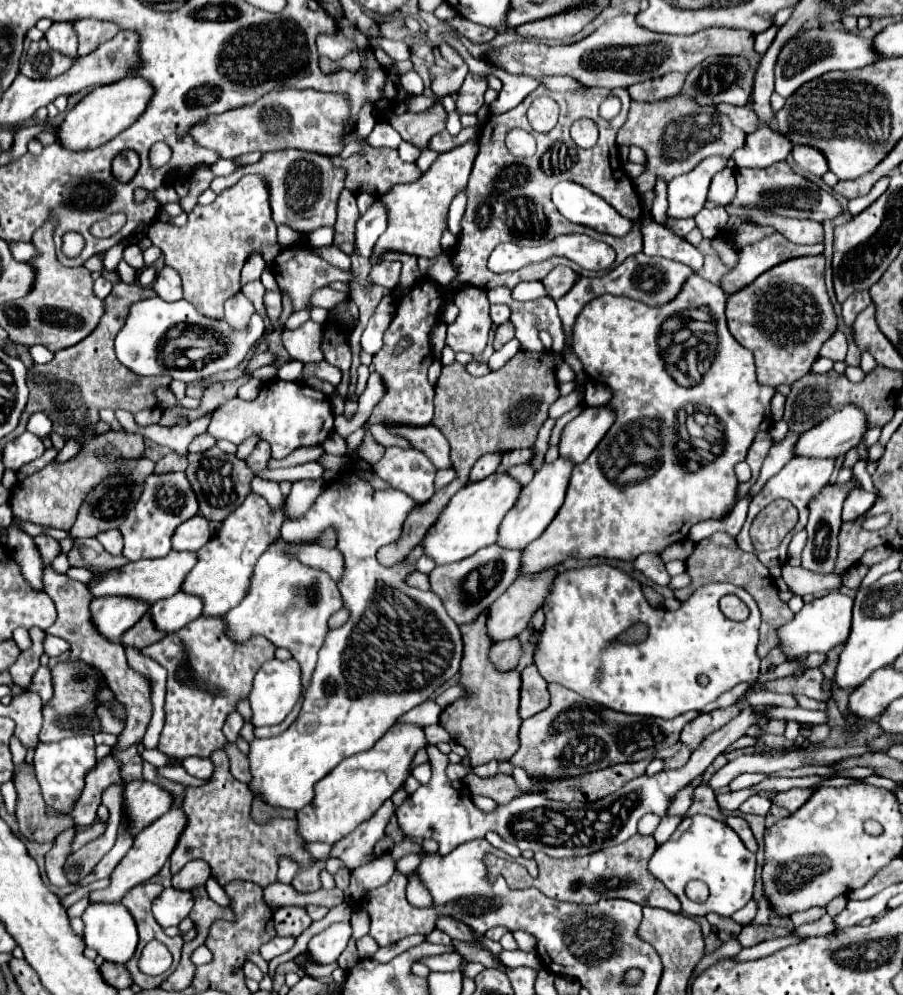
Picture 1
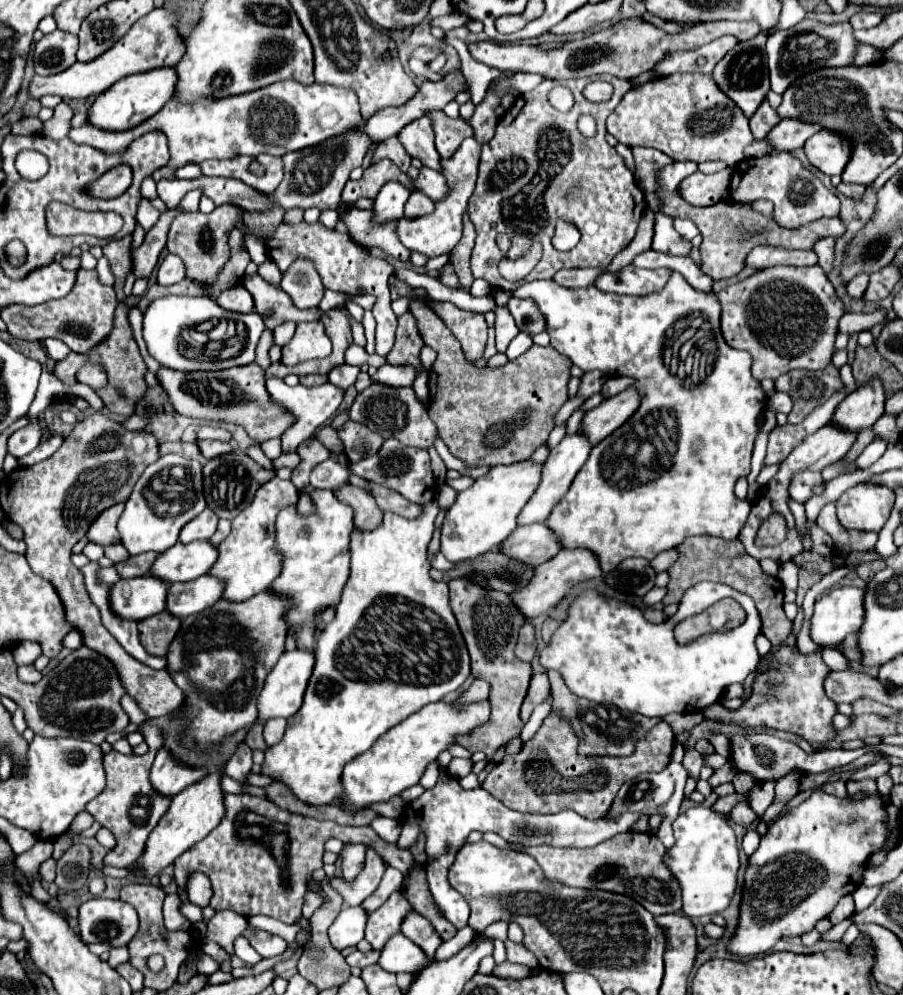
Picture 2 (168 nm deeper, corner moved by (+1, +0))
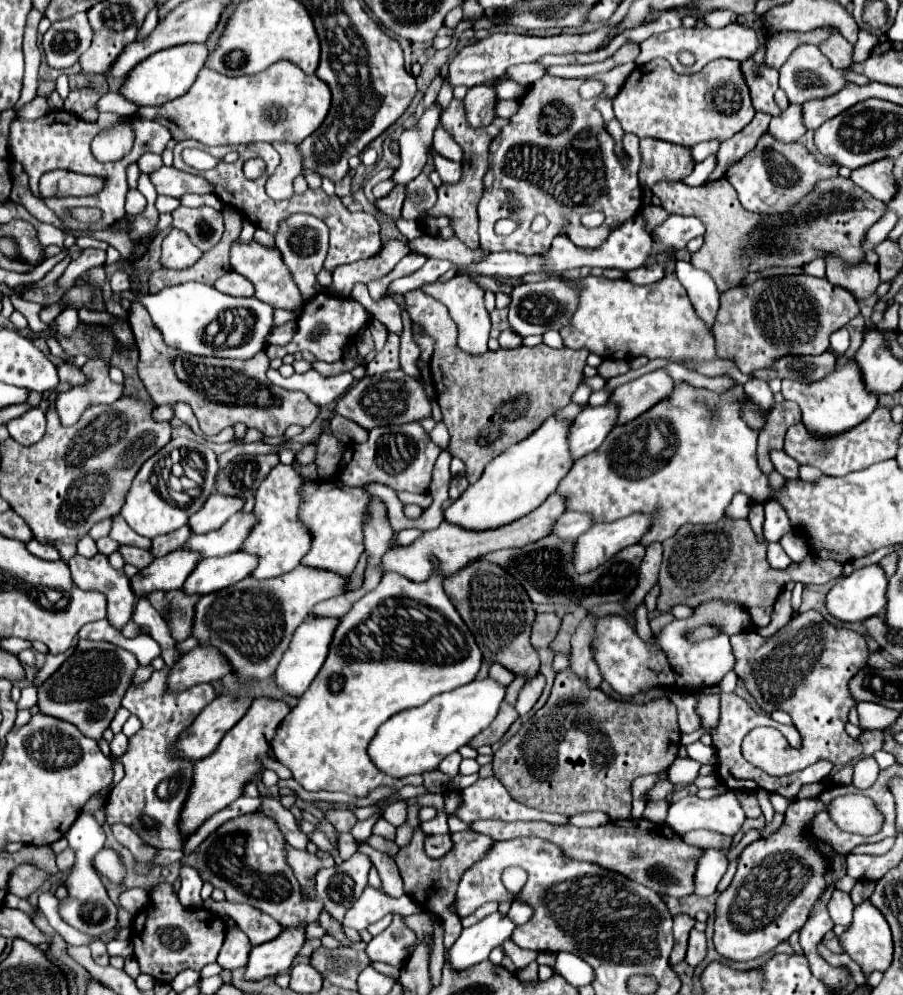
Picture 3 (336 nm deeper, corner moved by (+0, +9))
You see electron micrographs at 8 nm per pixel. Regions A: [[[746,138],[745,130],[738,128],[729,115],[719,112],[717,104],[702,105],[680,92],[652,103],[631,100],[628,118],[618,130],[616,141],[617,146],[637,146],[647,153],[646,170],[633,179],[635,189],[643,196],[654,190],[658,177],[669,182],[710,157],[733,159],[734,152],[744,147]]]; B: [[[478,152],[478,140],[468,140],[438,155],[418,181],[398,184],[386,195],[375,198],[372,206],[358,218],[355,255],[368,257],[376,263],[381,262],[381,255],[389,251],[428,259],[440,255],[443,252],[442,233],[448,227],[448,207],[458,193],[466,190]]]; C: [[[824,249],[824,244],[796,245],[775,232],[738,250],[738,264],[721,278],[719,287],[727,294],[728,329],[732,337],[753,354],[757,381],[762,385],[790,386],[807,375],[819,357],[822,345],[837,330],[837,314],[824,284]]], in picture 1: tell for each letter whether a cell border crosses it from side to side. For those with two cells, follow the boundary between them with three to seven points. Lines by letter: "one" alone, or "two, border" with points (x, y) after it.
A: one
B: two, border (381, 198), (386, 207), (387, 225), (373, 244), (370, 257)
C: two, border (821, 254), (797, 256), (785, 260), (727, 295)

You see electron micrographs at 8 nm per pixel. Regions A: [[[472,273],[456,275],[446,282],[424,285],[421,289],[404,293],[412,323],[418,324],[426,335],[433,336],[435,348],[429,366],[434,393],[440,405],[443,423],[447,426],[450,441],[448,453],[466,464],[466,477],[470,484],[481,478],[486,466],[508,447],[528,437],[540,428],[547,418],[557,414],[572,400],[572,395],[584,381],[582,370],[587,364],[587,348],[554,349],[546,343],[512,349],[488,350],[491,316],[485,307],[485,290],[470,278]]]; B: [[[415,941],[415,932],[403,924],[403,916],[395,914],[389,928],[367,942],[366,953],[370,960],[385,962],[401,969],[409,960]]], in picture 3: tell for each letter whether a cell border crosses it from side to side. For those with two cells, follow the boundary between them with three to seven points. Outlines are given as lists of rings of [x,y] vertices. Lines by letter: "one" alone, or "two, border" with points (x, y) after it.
A: two, border (420, 289), (447, 309), (457, 329), (455, 343), (461, 349), (473, 354), (488, 351)
B: one

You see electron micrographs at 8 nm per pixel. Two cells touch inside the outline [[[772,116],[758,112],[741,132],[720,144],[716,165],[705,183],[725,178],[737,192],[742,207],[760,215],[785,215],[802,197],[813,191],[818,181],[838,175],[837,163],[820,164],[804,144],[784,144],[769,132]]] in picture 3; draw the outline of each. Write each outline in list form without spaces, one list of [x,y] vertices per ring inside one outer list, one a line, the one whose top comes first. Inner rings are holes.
[[[758,112],[752,121],[742,128],[741,132],[737,132],[728,140],[722,142],[715,155],[715,168],[710,170],[705,183],[713,183],[716,180],[725,178],[726,172],[732,165],[754,150],[758,139],[761,138],[764,132],[769,131],[771,120],[772,116],[770,114]]]
[[[766,131],[758,139],[754,150],[726,172],[726,180],[735,188],[738,201],[745,210],[760,215],[785,215],[802,197],[813,191],[818,181],[838,175],[840,166],[837,163],[830,166],[820,164],[804,144],[784,143]]]

